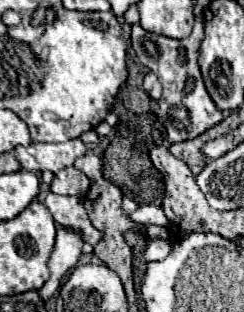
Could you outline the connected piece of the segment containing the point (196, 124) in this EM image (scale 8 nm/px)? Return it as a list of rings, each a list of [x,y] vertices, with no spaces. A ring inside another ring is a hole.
[[[196,18],[192,34],[182,40],[172,40],[166,36],[146,32],[140,24],[132,26],[132,48],[136,52],[138,62],[150,68],[164,86],[164,92],[158,104],[160,104],[160,116],[168,132],[168,140],[172,144],[196,138],[222,120],[222,112],[216,108],[216,104],[208,96],[206,86],[202,82],[200,68],[198,68],[198,54],[200,54],[202,40],[204,40],[204,20],[202,18]]]

